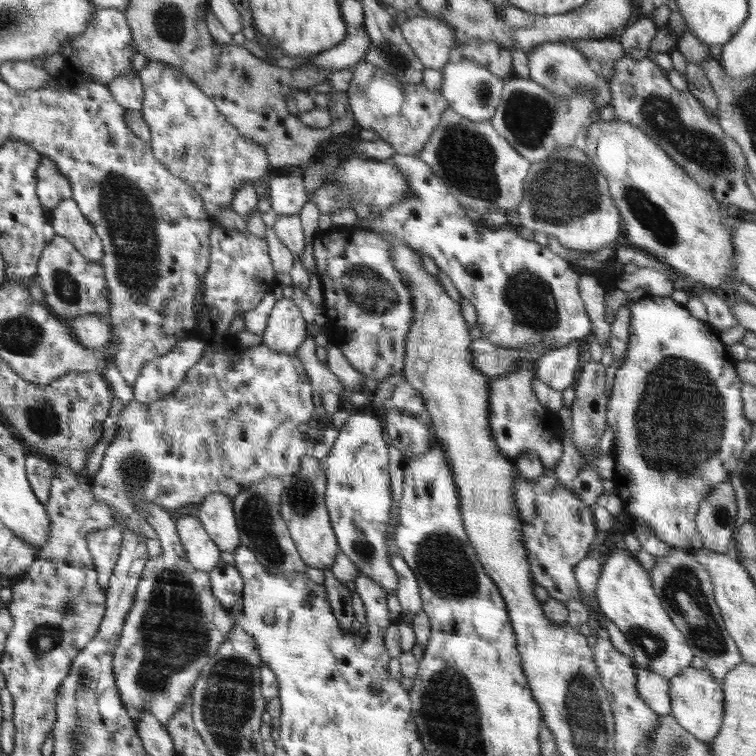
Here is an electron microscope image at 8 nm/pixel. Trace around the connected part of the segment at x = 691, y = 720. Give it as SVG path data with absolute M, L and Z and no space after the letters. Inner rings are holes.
M688 666L678 676L669 679L671 714L696 739L710 743L720 732L725 714L723 689L719 680L706 669Z

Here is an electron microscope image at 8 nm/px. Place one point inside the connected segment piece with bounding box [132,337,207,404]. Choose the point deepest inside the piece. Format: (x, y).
(160, 376)

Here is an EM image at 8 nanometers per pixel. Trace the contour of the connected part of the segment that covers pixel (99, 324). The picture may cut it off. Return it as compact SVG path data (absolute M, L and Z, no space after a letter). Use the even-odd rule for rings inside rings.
M86 314L71 321L70 326L75 342L90 350L99 350L111 340L108 317Z

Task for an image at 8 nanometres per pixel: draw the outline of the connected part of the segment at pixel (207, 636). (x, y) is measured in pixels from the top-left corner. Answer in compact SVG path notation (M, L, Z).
M148 502L136 504L136 509L156 531L162 551L146 561L132 608L112 652L112 666L116 689L135 730L143 713L154 716L166 728L191 696L200 670L236 624L212 593L209 572L194 568L186 558L170 514Z

